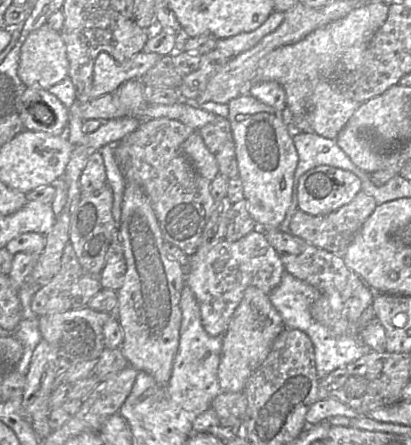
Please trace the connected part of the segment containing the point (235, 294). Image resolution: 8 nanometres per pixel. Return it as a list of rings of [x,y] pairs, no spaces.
[[[257,228],[234,242],[223,239],[205,256],[197,256],[196,253],[189,256],[185,284],[191,288],[199,304],[205,331],[216,337],[226,332],[248,287],[255,286],[270,294],[280,284],[284,271],[282,261],[265,232]]]

